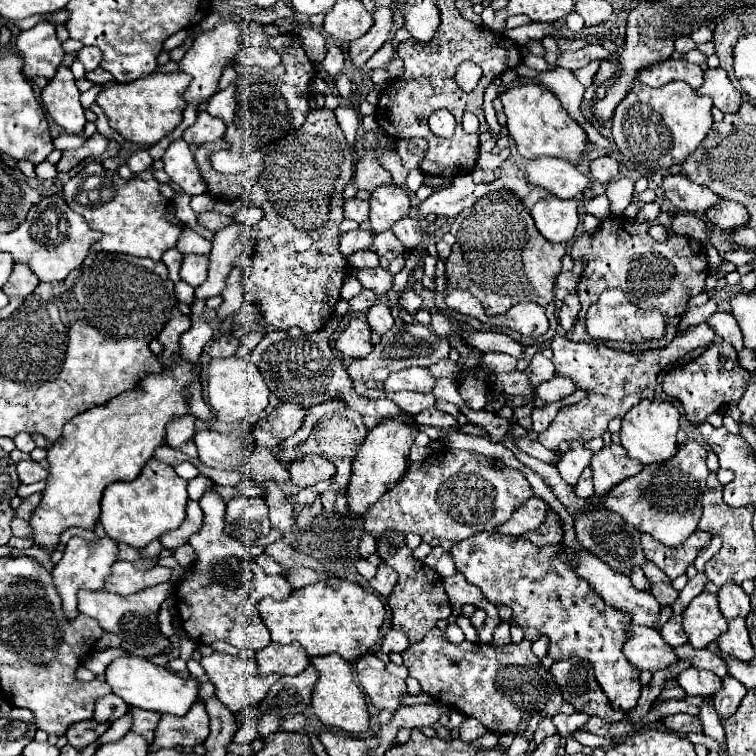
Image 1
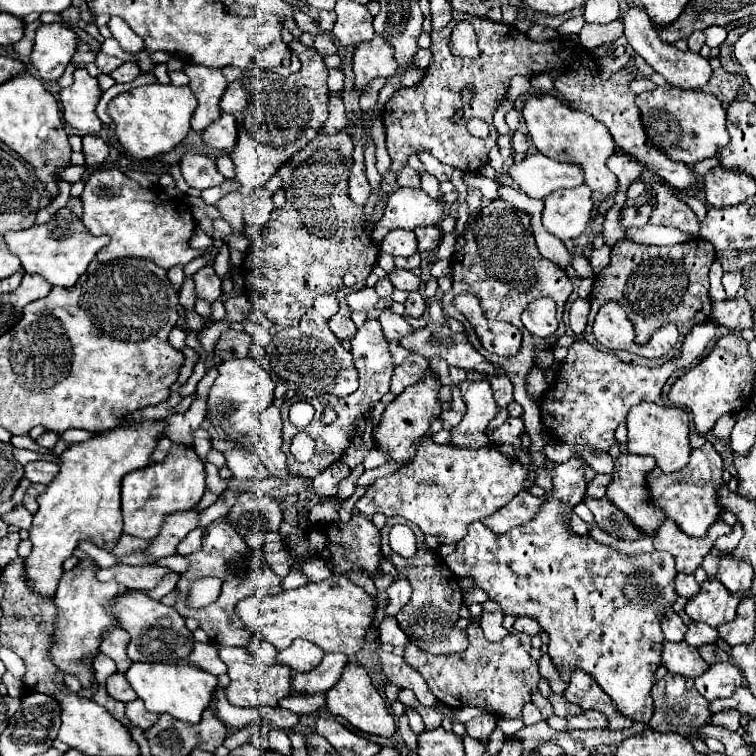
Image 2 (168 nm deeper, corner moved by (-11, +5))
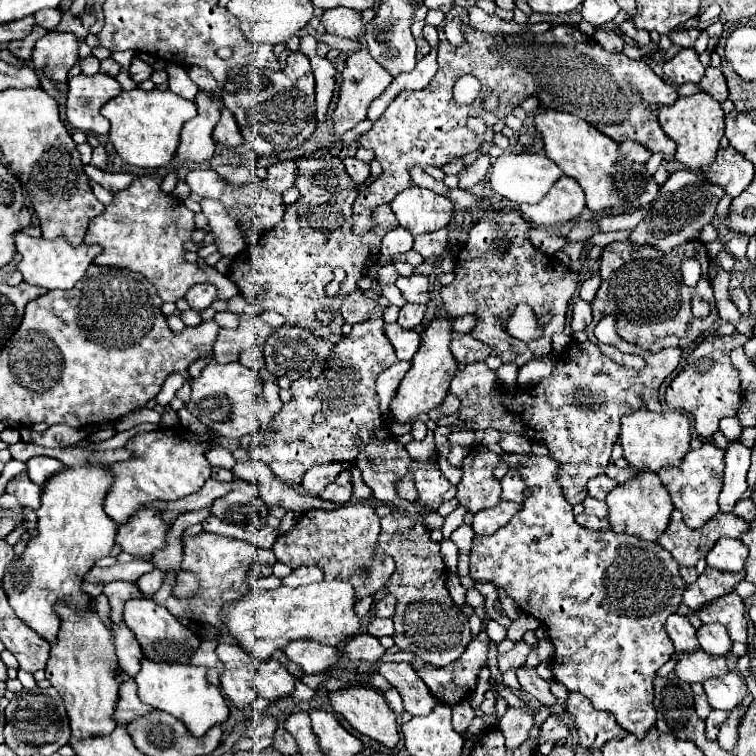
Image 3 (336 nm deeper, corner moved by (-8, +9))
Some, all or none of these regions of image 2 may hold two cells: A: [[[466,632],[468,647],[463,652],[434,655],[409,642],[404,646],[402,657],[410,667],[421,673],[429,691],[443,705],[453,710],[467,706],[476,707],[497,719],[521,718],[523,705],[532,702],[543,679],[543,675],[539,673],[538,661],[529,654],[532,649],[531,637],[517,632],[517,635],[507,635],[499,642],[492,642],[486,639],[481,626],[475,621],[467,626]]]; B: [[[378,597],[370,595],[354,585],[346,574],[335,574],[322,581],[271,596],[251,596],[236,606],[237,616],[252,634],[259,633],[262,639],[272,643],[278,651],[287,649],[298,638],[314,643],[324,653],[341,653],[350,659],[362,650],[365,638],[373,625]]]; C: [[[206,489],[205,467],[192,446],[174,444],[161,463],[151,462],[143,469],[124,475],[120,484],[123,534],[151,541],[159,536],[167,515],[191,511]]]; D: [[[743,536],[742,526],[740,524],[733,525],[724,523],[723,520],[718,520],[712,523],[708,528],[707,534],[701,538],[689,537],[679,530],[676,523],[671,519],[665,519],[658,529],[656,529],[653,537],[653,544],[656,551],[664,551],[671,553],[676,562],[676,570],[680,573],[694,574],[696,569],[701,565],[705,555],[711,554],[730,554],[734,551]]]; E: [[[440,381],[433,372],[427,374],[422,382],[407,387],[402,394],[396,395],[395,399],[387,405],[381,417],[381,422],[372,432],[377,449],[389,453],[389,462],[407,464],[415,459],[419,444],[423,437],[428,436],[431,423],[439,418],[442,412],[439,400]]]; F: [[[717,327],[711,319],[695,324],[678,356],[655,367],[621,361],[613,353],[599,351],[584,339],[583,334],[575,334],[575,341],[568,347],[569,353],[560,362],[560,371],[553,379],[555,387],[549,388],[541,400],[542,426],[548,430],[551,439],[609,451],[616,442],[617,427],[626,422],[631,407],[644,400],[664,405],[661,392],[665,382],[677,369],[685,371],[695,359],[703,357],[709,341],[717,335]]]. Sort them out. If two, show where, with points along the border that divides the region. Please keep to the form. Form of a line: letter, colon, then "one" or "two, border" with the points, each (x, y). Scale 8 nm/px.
A: one
B: one
C: one
D: two, border (732, 527), (728, 533), (719, 536), (713, 542), (710, 551)
E: one
F: one

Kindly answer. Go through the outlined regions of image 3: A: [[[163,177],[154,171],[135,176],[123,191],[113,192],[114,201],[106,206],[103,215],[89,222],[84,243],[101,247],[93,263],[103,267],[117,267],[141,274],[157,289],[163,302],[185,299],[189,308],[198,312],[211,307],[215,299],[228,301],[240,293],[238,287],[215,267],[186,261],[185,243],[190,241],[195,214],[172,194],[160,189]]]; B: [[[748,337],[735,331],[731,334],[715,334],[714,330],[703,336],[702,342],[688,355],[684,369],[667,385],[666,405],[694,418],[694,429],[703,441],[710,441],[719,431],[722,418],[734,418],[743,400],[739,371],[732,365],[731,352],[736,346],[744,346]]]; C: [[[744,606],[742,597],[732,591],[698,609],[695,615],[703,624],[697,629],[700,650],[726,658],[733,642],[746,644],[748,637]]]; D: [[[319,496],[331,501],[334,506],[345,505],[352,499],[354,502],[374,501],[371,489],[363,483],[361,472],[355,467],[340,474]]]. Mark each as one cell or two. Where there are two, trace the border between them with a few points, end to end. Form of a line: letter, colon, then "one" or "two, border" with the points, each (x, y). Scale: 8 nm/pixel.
A: two, border (183, 298), (197, 282), (208, 282), (211, 284), (216, 290), (217, 298)
B: one
C: two, border (703, 624), (719, 622), (726, 629), (732, 642)
D: two, border (350, 469), (351, 496), (353, 498)

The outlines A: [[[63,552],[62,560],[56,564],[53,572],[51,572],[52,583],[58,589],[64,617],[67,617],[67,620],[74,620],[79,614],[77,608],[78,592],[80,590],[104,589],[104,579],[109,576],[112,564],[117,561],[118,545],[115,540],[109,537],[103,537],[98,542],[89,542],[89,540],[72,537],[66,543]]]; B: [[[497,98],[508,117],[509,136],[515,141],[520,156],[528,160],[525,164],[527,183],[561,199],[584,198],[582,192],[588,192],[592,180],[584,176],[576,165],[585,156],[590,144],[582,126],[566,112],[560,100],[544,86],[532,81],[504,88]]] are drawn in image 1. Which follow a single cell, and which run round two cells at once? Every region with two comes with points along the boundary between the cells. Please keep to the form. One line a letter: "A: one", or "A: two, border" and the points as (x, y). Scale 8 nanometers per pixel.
A: one
B: two, border (528, 160), (539, 155), (552, 155), (568, 159), (575, 165)

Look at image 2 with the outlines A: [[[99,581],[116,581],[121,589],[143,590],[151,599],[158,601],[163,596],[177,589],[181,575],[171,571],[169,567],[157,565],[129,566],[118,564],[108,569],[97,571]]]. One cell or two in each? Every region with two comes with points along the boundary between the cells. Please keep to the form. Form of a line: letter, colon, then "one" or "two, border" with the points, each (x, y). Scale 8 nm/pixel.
A: two, border (172, 571), (155, 586), (143, 591)

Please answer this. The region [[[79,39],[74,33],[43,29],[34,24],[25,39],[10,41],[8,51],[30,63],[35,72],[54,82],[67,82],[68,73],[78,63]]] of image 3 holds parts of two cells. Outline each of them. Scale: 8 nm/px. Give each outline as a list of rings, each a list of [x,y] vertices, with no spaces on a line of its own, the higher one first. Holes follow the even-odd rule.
[[[34,24],[33,29],[28,37],[16,41],[10,41],[10,43],[8,43],[8,51],[14,54],[14,56],[30,63],[36,41],[47,34],[48,30]]]
[[[56,30],[48,32],[47,35],[44,35],[44,37],[36,41],[30,65],[35,69],[35,72],[43,74],[42,77],[48,78],[54,82],[67,82],[70,69],[78,63],[78,40],[76,35],[71,32],[59,33]]]

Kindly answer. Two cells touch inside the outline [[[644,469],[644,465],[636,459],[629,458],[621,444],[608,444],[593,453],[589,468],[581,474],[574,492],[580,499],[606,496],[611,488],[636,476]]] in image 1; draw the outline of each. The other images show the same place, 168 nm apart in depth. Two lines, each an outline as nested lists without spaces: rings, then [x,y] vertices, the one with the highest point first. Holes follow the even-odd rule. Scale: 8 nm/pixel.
[[[608,444],[593,453],[590,467],[593,473],[595,496],[606,496],[611,488],[636,476],[644,469],[644,465],[636,459],[629,458],[621,444]]]
[[[585,468],[585,472],[581,474],[577,484],[575,484],[574,492],[576,497],[580,499],[591,498],[595,495],[591,468]]]

